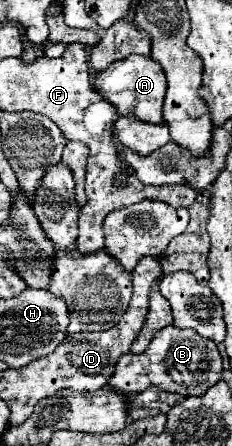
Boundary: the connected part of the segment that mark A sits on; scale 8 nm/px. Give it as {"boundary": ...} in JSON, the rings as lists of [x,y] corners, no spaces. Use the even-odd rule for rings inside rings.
{"boundary":[[[129,56],[125,60],[113,62],[107,70],[95,74],[95,86],[97,86],[97,92],[119,110],[119,114],[133,112],[143,122],[165,124],[165,118],[161,114],[161,106],[167,90],[165,72],[161,70],[159,62],[153,62],[153,58]]]}

